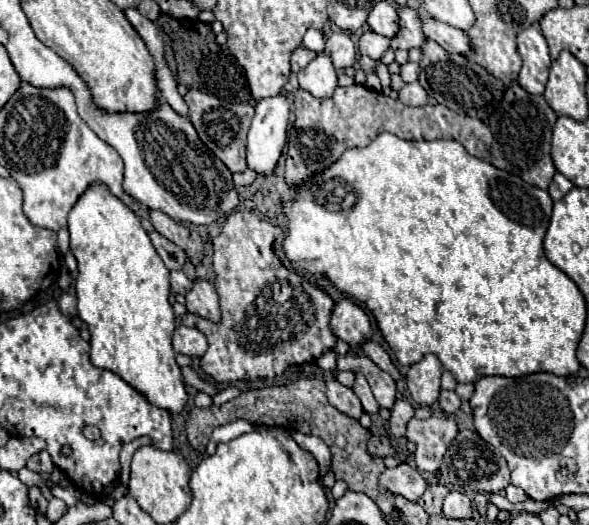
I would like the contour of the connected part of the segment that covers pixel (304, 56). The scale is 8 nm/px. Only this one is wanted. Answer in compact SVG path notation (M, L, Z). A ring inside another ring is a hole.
M299 46L299 48L293 52L293 56L291 56L291 72L299 72L299 70L305 68L315 56L317 56L315 52Z

